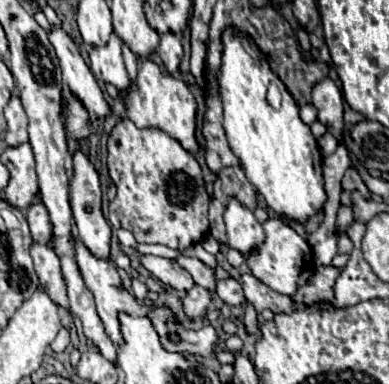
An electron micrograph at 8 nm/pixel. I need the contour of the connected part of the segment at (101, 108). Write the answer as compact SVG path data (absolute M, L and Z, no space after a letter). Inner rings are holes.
M52 26L48 32L48 40L56 50L56 56L62 66L62 80L70 86L70 90L84 102L90 116L94 118L106 118L110 108L104 98L104 94L98 88L98 82L94 80L90 68L82 60L74 40L62 30Z

